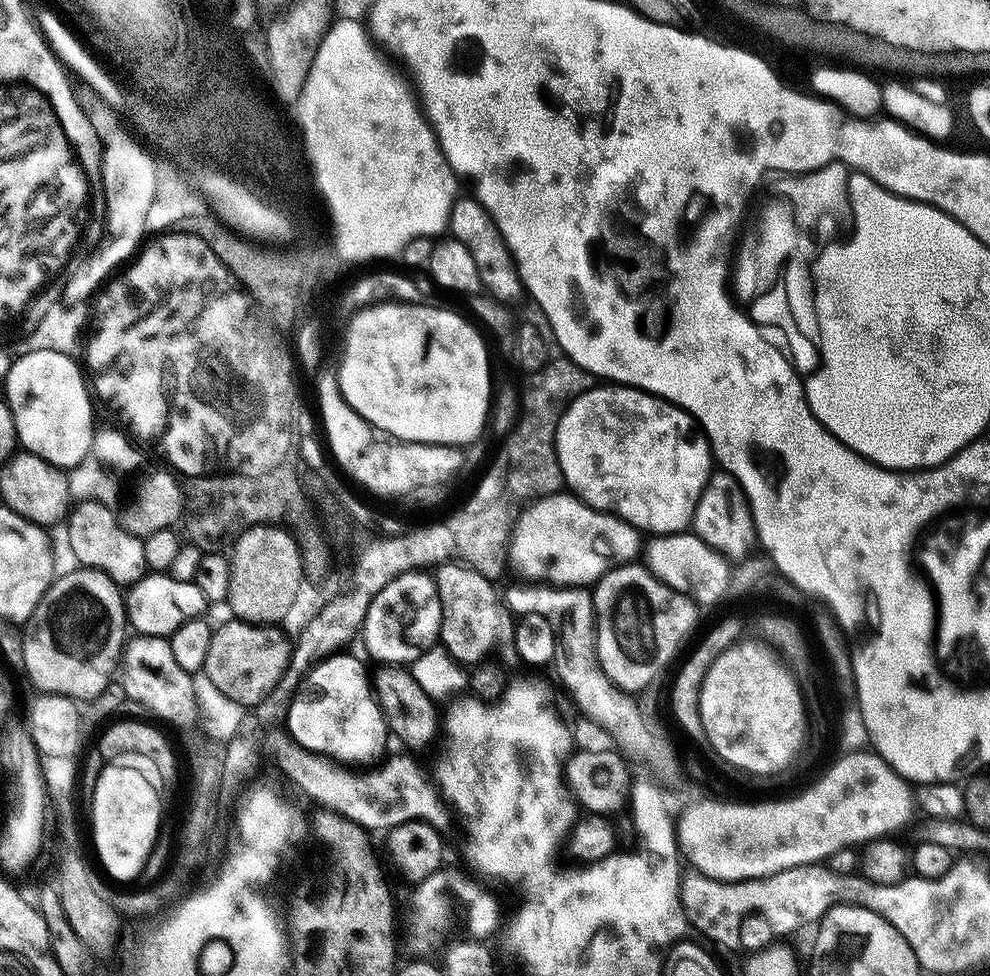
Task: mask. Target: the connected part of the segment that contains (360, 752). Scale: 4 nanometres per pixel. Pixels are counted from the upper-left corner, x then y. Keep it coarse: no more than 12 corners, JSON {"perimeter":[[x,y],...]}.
{"perimeter":[[356,656],[308,669],[292,740],[340,766],[375,765],[390,741]]}

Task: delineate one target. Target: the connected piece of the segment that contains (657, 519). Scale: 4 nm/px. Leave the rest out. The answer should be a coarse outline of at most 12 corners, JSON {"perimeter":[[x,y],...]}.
{"perimeter":[[611,382],[556,427],[565,485],[682,532],[714,471],[687,410]]}

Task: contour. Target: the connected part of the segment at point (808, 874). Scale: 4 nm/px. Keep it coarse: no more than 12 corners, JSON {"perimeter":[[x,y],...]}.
{"perimeter":[[818,862],[764,879],[696,880],[728,916],[762,908],[788,936],[877,885]]}

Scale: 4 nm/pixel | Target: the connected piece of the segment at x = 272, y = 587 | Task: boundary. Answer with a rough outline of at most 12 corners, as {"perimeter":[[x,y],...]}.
{"perimeter":[[260,524],[228,556],[235,619],[279,625],[305,579],[300,548]]}

